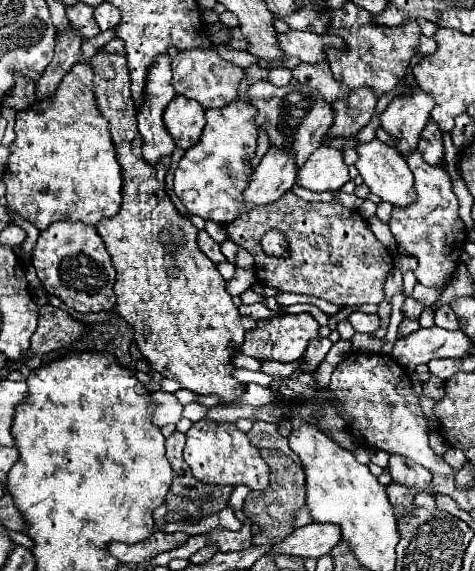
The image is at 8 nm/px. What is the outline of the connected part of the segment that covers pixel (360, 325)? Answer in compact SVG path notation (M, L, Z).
M353 311L349 315L349 323L353 325L355 331L361 331L361 333L375 333L379 329L379 317L367 315L367 313L361 313L361 311Z

